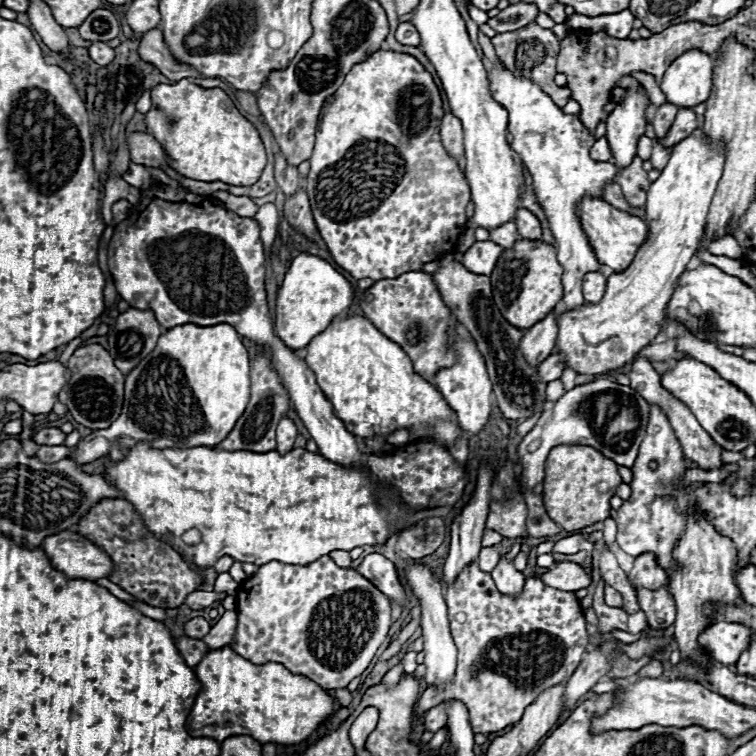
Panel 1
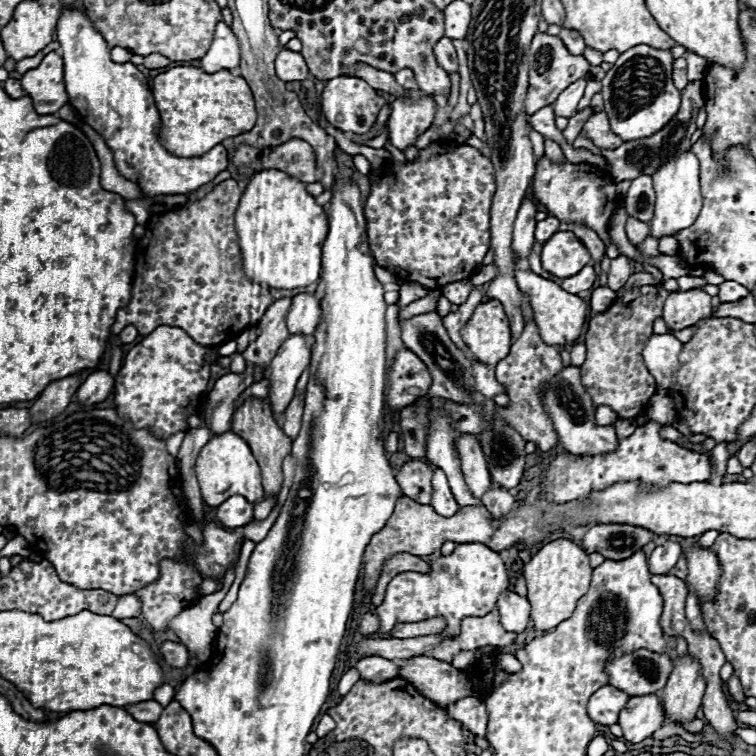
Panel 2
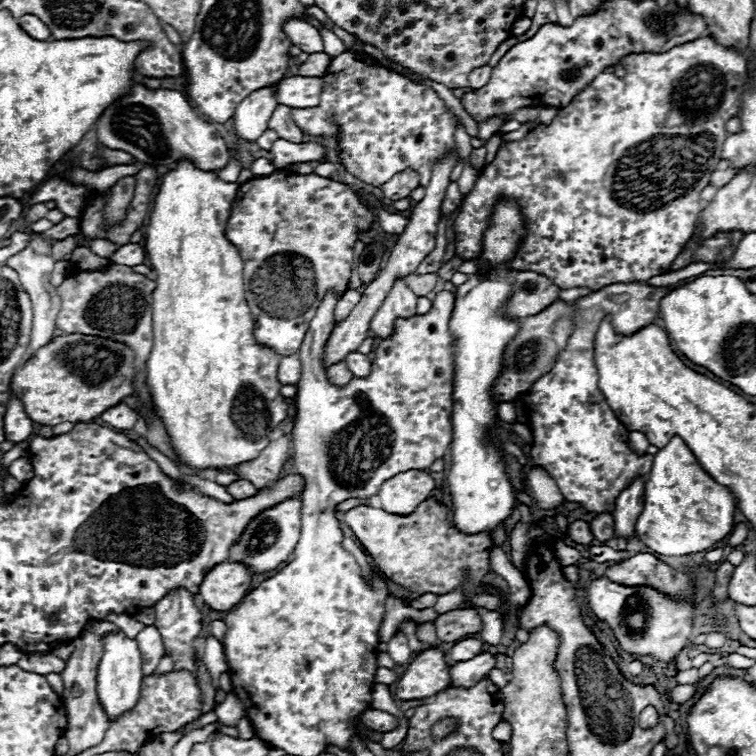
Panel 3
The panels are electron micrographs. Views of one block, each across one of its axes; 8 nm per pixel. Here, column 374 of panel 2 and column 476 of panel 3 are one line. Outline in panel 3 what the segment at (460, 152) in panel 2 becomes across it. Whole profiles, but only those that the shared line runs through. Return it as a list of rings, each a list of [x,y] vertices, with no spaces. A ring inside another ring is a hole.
[[[710,36],[674,46],[668,52],[662,52],[662,54],[654,54],[654,52],[628,54],[620,60],[620,64],[626,70],[624,76],[616,76],[612,66],[604,68],[592,80],[590,86],[586,86],[582,92],[578,92],[572,98],[572,102],[566,108],[560,108],[560,112],[556,114],[556,118],[550,124],[536,126],[536,130],[528,132],[524,136],[524,140],[520,140],[520,142],[504,142],[500,146],[496,158],[480,170],[474,188],[464,196],[460,212],[454,220],[452,230],[454,230],[454,242],[456,242],[456,256],[458,258],[476,260],[482,254],[484,230],[490,226],[490,216],[494,212],[496,202],[500,198],[512,198],[512,200],[518,202],[520,212],[526,220],[526,236],[518,244],[518,252],[510,262],[510,270],[514,270],[514,272],[532,270],[532,272],[544,274],[560,290],[568,290],[568,288],[600,290],[600,288],[616,284],[616,282],[646,282],[652,276],[660,276],[660,274],[668,272],[674,258],[682,252],[684,244],[692,238],[698,212],[702,210],[700,192],[708,186],[710,174],[716,170],[716,166],[720,162],[720,156],[722,156],[720,148],[722,148],[722,144],[728,136],[724,124],[726,124],[726,120],[730,120],[732,116],[736,116],[740,112],[738,102],[740,102],[740,94],[742,94],[742,86],[744,86],[748,68],[746,68],[746,62],[740,62],[740,52],[720,48],[720,44],[716,44],[716,40],[712,40]]]

